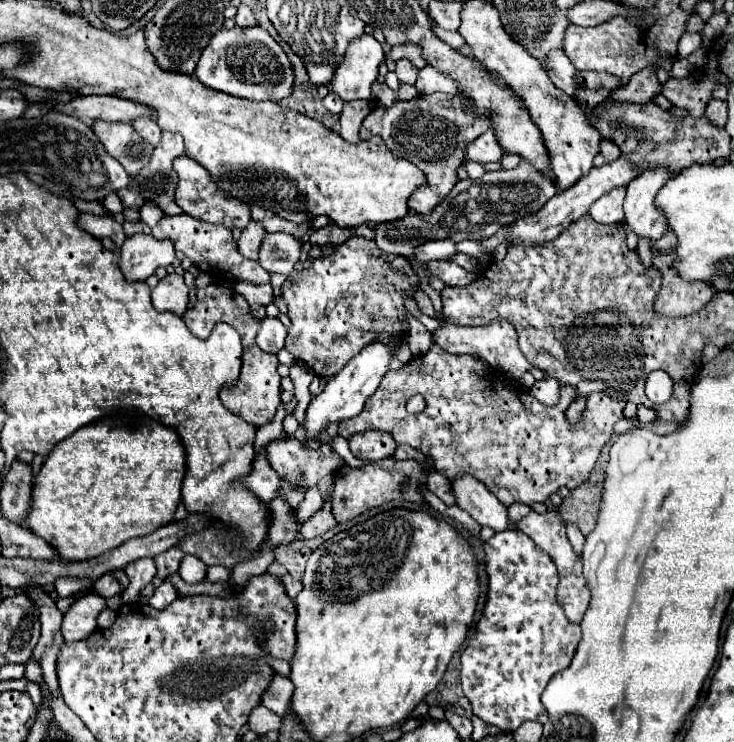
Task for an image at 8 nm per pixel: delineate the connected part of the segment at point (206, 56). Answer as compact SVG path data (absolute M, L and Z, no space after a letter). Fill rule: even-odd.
M235 26L231 30L225 28L219 30L201 54L195 68L195 78L205 86L209 86L211 90L221 90L225 94L257 102L261 100L281 102L289 98L295 82L293 66L287 54L261 26L253 28Z

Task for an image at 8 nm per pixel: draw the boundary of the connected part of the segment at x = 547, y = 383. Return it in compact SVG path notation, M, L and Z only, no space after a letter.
M547 376L547 380L535 382L535 386L529 390L529 394L547 406L553 406L559 400L559 382L555 382L555 378Z

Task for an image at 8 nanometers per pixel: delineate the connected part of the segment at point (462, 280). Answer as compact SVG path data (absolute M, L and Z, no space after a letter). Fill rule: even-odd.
M431 260L427 268L431 274L439 276L447 286L467 286L477 280L475 272L469 272L451 260Z

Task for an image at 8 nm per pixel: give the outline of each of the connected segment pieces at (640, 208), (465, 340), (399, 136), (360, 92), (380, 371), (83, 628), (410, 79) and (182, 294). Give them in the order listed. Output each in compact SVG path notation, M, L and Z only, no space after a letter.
M655 168L641 172L629 186L625 196L625 222L637 234L637 238L647 238L651 242L659 240L667 232L667 222L659 210L655 210L655 194L671 178L669 170Z
M495 320L483 328L469 328L469 326L455 326L455 324L441 324L433 332L433 342L439 344L449 354L479 354L487 360L487 364L495 370L501 370L513 378L521 378L521 374L530 372L531 365L527 362L519 349L518 334L507 320Z
M435 92L419 94L409 102L399 100L393 106L375 104L371 114L363 120L359 134L363 140L371 138L373 134L381 136L393 154L423 170L427 176L427 186L415 190L415 194L409 198L409 208L421 214L431 214L437 206L437 202L433 202L433 194L445 198L458 182L457 168L463 164L463 150L467 148L467 142L483 134L489 126L491 122L483 116L475 116L463 98Z
M371 34L357 38L335 70L335 78L331 80L333 92L347 102L371 98L371 84L377 80L377 70L383 60L383 48Z
M401 340L401 344L395 346L395 348L389 348L387 344L381 344L381 342L371 342L351 362L347 362L347 366L341 372L337 372L335 376L327 378L325 390L317 398L313 398L309 408L307 408L307 416L305 416L307 436L313 438L313 440L319 440L317 432L325 430L327 424L357 416L363 410L365 400L379 388L381 378L389 370L389 362L393 358L399 358L403 362L411 360L411 352L409 352L409 346L407 346L405 340Z
M85 594L85 596L81 596L69 608L69 612L63 616L61 634L63 634L65 642L83 640L83 638L91 636L93 630L97 628L97 614L103 608L107 608L103 596L99 596L99 594Z
M405 58L397 62L395 74L397 74L401 84L415 84L415 80L417 80L417 68L409 60L405 60Z
M176 273L167 274L151 290L151 298L153 298L153 306L157 312L173 312L177 316L183 316L189 304L187 286L183 282L183 276Z

